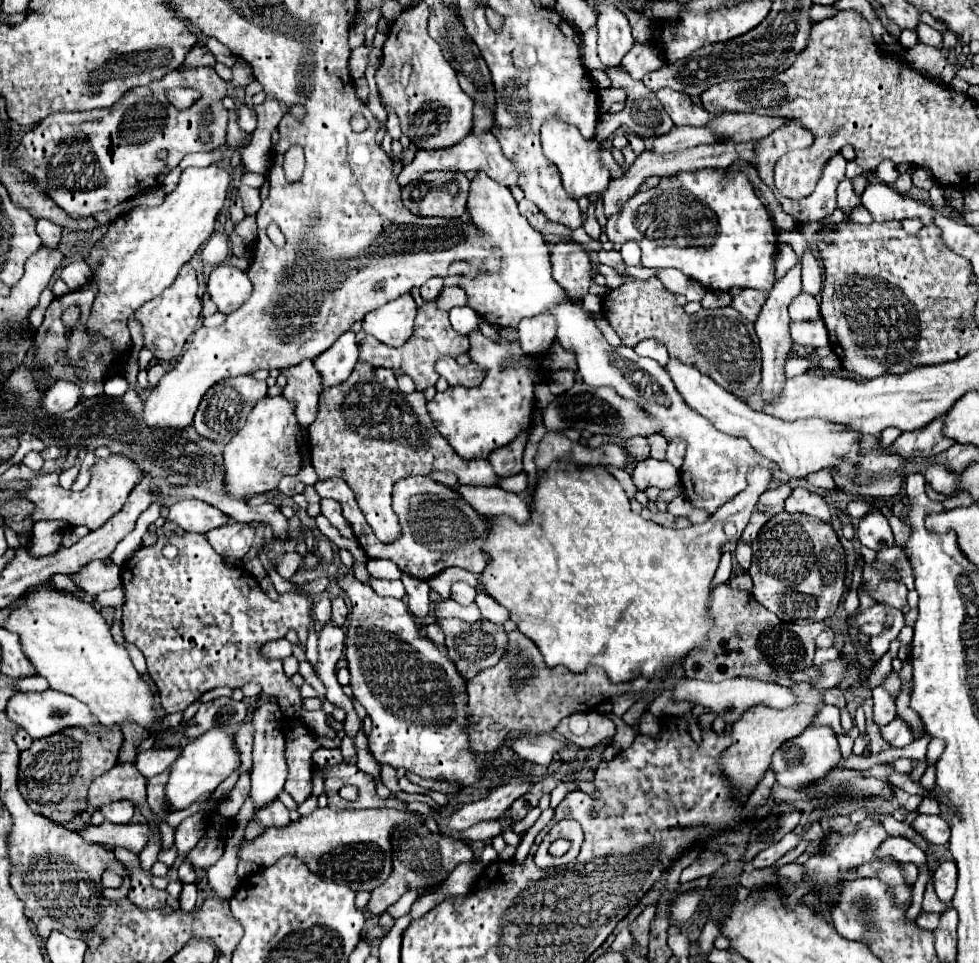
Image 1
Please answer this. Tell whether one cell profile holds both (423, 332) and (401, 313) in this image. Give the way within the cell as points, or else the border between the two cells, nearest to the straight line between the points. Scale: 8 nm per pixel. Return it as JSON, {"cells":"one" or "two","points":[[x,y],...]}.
{"cells":"two","points":[[367,334],[371,335],[373,338],[378,339],[378,341],[385,343],[386,345],[392,347],[402,346],[412,336],[418,306]]}

